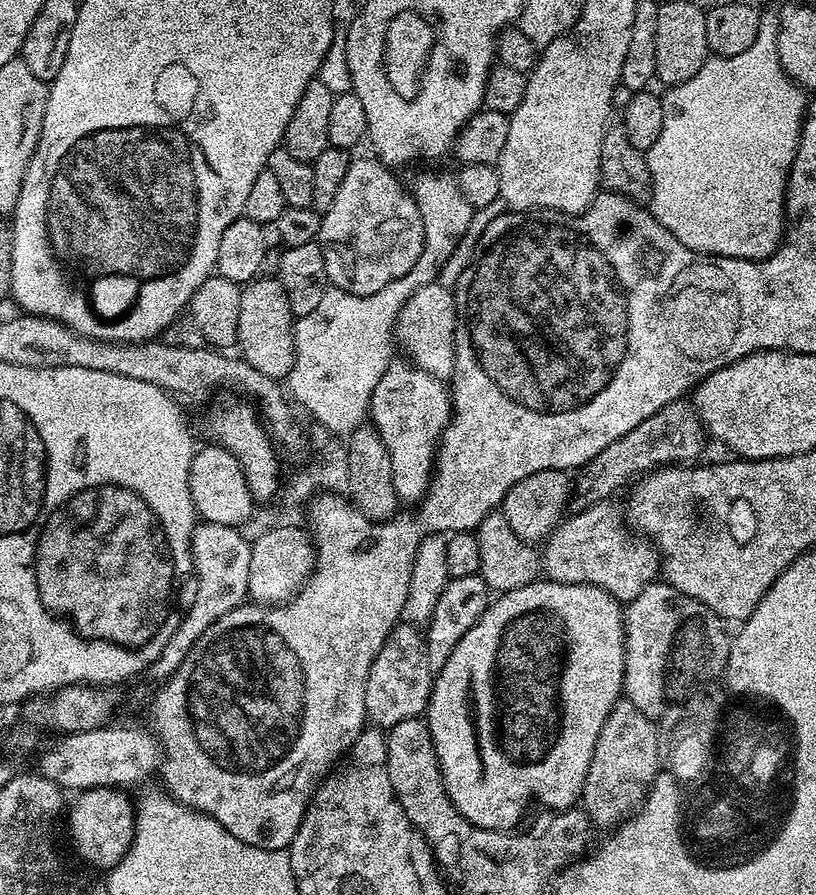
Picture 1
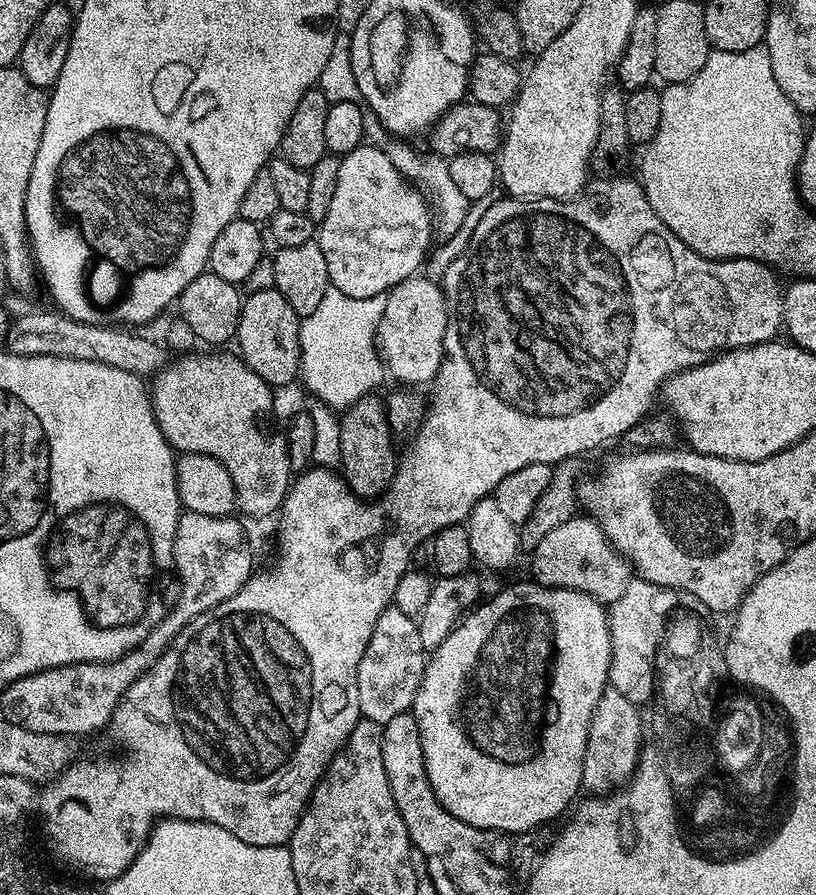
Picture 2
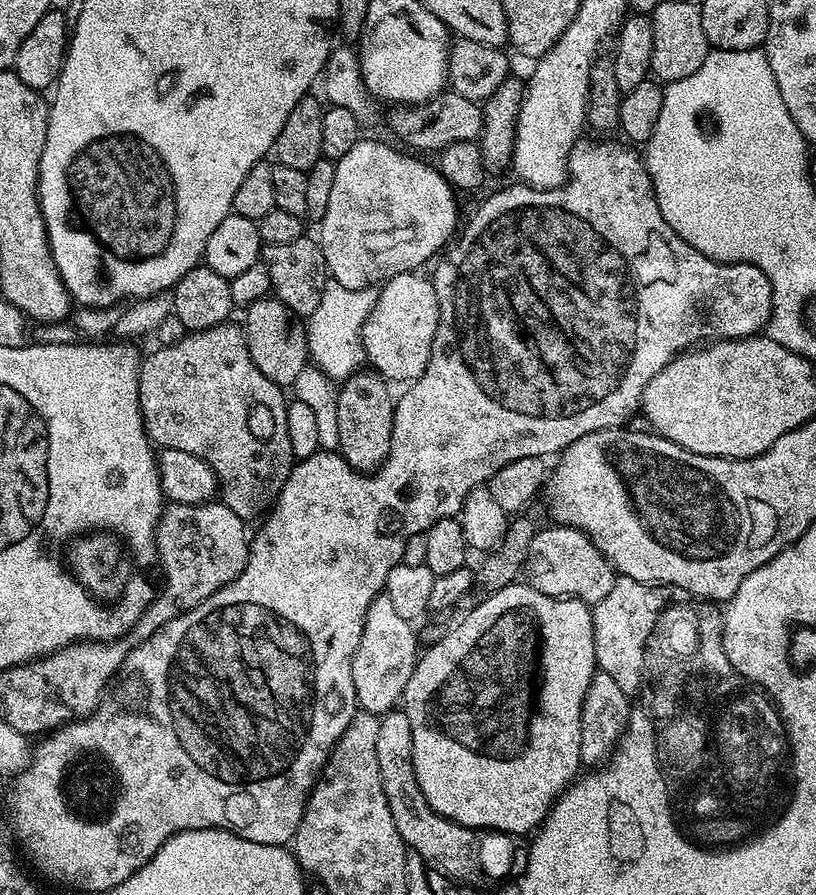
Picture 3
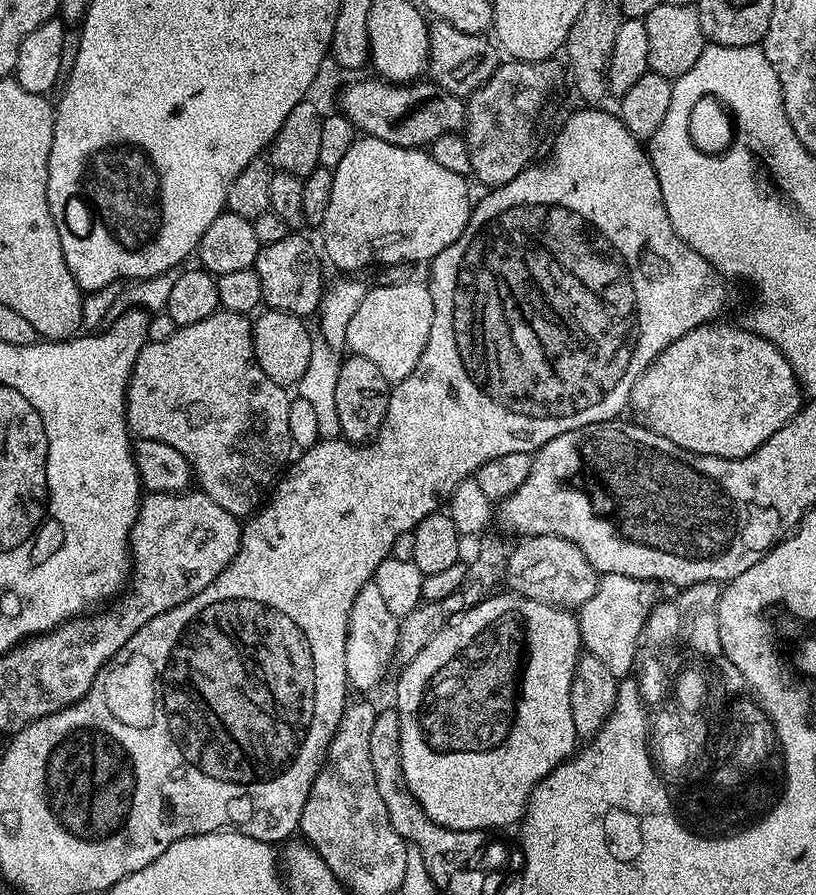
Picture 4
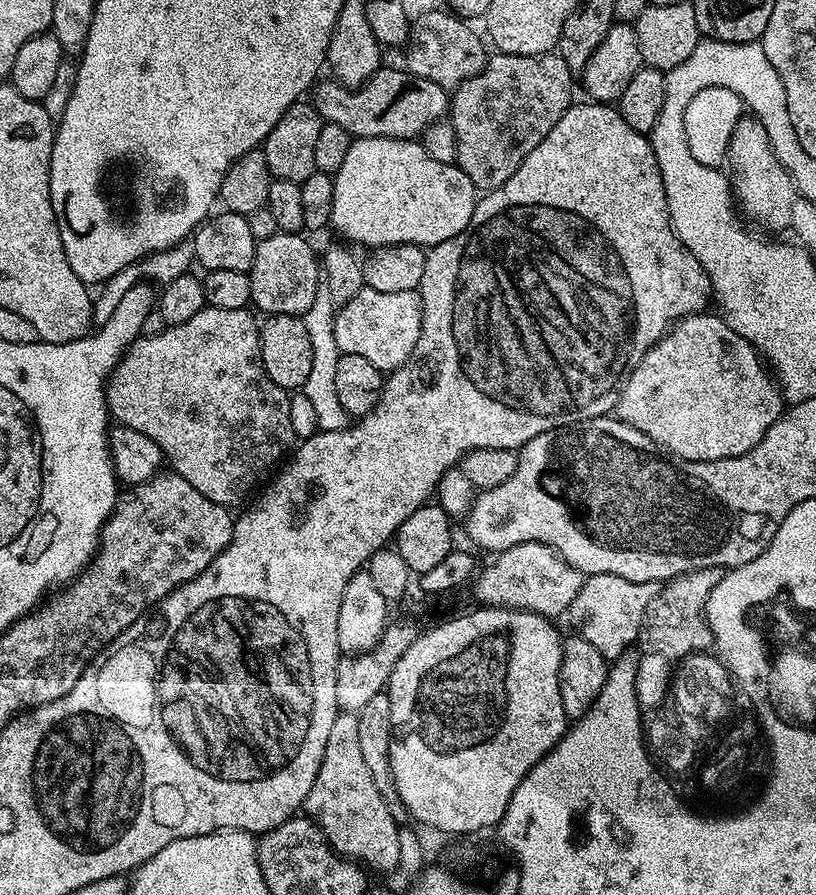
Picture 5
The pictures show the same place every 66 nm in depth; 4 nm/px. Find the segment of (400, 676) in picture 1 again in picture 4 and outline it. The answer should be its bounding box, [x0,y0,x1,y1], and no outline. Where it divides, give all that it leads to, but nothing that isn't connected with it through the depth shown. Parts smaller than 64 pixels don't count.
[346,582,399,691]

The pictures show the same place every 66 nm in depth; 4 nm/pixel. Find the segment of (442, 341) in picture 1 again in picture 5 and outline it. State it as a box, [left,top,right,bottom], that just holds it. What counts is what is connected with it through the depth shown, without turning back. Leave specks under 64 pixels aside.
[333,286,422,374]

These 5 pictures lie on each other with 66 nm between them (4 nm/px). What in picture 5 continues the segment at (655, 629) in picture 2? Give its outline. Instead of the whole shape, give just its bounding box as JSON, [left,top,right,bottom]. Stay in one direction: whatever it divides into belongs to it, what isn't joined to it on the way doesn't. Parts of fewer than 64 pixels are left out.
[566,574,661,662]

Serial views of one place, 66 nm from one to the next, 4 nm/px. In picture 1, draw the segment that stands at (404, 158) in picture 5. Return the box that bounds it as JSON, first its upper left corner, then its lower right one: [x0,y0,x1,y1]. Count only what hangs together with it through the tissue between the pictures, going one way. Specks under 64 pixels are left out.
[319,158,424,296]

